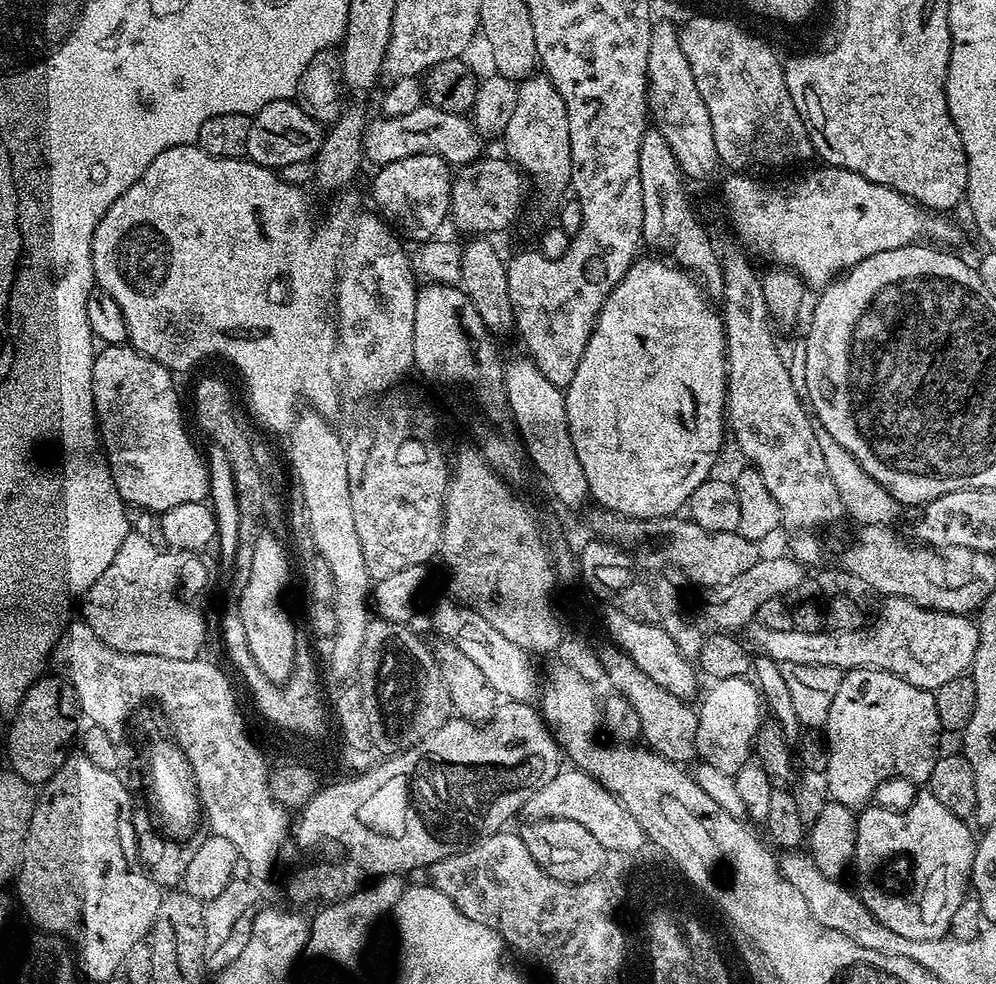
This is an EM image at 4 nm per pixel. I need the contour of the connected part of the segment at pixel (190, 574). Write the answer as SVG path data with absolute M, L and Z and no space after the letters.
M129 531L125 535L122 546L118 546L118 554L114 554L114 562L102 570L98 582L94 582L94 586L84 593L82 620L106 646L114 650L162 655L172 659L194 659L204 652L204 639L208 636L204 616L196 605L196 595L203 590L208 580L208 568L197 553L177 552L153 540L147 540L140 532Z

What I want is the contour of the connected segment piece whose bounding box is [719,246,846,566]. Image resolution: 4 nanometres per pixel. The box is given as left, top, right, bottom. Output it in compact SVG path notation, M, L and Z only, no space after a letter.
M735 247L728 248L725 252L723 249L719 253L724 275L722 319L728 355L726 428L731 439L732 436L736 439L741 454L748 459L745 461L755 468L758 474L762 474L762 482L766 482L766 490L774 494L774 502L778 502L781 521L800 531L792 540L791 555L801 564L811 566L820 556L820 540L808 532L814 531L815 528L824 528L835 520L843 521L846 513L842 506L842 498L838 498L834 478L830 478L830 470L826 470L826 458L822 458L822 446L818 446L817 425L798 391L797 381L796 384L792 381L792 372L784 365L784 356L776 345L776 336L772 333L774 324L768 315L766 298L762 294L761 273L752 269L752 264L748 261L749 253L743 247Z

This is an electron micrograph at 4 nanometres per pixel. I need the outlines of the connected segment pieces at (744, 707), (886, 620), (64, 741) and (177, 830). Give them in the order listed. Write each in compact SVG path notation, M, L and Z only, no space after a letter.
M747 677L715 679L710 685L697 707L697 755L703 763L733 777L752 754L754 739L764 721L763 697Z
M889 596L883 601L884 605L876 612L876 617L871 617L870 622L865 622L858 630L809 630L807 627L795 626L790 630L770 630L762 623L756 622L747 629L748 636L752 639L755 650L761 656L768 656L771 660L777 660L782 665L786 662L794 662L795 664L805 664L806 666L834 666L841 670L851 670L854 668L873 668L874 670L882 670L894 674L898 678L902 678L902 682L910 682L910 686L918 686L919 688L927 688L935 690L942 687L946 682L950 682L950 678L958 678L965 675L971 669L972 659L978 650L978 642L980 641L980 630L977 621L971 615L959 616L958 614L950 614L949 612L936 612L932 608L923 608L914 602L910 602L901 596Z
M45 674L32 683L13 716L16 717L13 718L12 729L8 732L8 760L12 763L9 764L11 771L33 786L42 786L60 769L62 762L70 754L71 748L68 747L71 746L72 739L77 739L76 719L80 720L82 716L79 700L67 681L56 674Z
M157 706L137 708L131 715L130 736L137 745L144 744L144 756L148 759L148 781L145 782L144 788L148 791L148 808L152 811L153 826L161 832L159 835L163 839L191 841L200 824L202 826L199 792L196 789L190 759L172 736L166 714Z

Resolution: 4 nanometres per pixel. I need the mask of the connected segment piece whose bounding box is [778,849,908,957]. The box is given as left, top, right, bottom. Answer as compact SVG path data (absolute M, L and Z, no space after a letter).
M791 849L785 851L779 857L780 873L786 878L798 894L806 901L806 906L820 925L828 929L838 930L843 936L850 937L852 941L858 942L866 949L877 950L882 954L893 954L895 957L906 957L908 955L908 938L897 934L894 930L887 929L872 914L869 908L860 900L849 887L848 889L841 881L830 879L822 870L818 869L814 860L807 851Z

